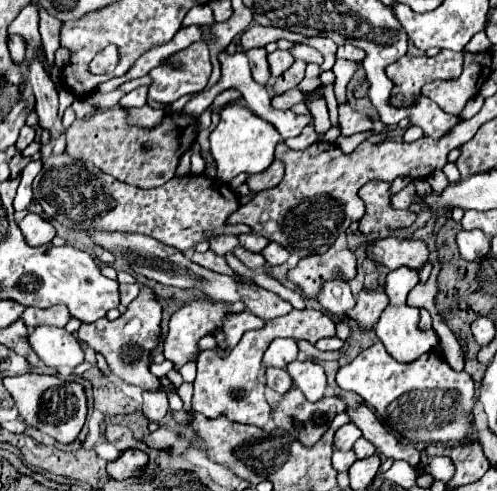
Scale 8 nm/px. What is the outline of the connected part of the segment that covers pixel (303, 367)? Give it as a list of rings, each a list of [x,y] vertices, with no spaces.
[[[296,360],[292,362],[288,368],[290,378],[294,380],[294,384],[304,392],[304,396],[310,402],[316,402],[320,398],[324,398],[324,390],[326,390],[326,374],[324,368],[318,362],[312,360]]]

